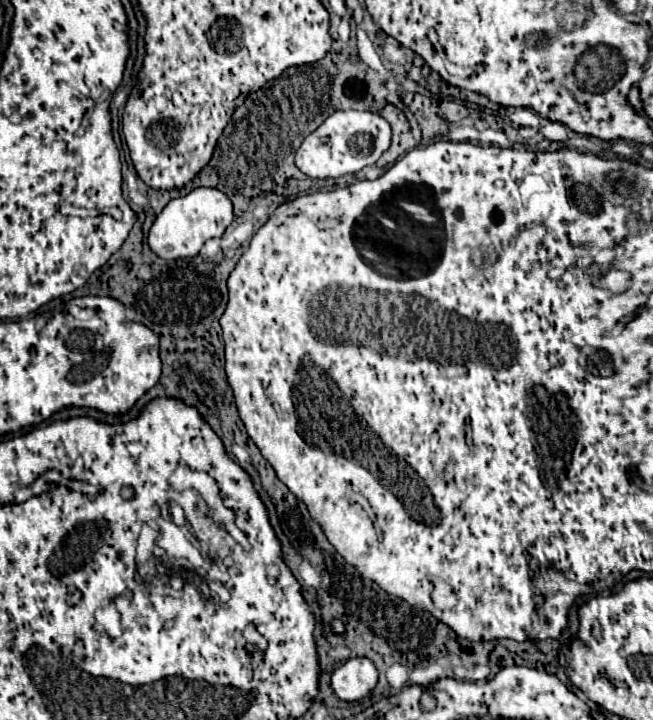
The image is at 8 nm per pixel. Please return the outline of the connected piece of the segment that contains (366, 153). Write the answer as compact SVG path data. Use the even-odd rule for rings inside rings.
M336 111L314 133L310 133L296 151L296 167L314 179L342 177L374 165L390 147L390 125L378 113Z

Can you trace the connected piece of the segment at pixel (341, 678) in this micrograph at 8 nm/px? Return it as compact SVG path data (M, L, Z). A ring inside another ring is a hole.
M368 657L348 659L332 675L332 689L342 701L358 701L366 697L378 683L378 669Z

